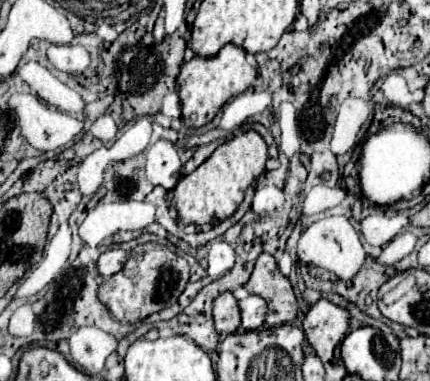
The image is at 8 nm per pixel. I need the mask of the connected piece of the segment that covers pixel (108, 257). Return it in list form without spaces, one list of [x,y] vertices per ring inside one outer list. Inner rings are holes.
[[[108,249],[108,251],[104,251],[104,253],[98,257],[98,261],[96,261],[98,273],[100,273],[104,279],[112,277],[114,273],[118,273],[118,271],[124,267],[124,261],[126,261],[126,259],[128,259],[128,253],[126,253],[126,251],[122,251],[122,249]]]

